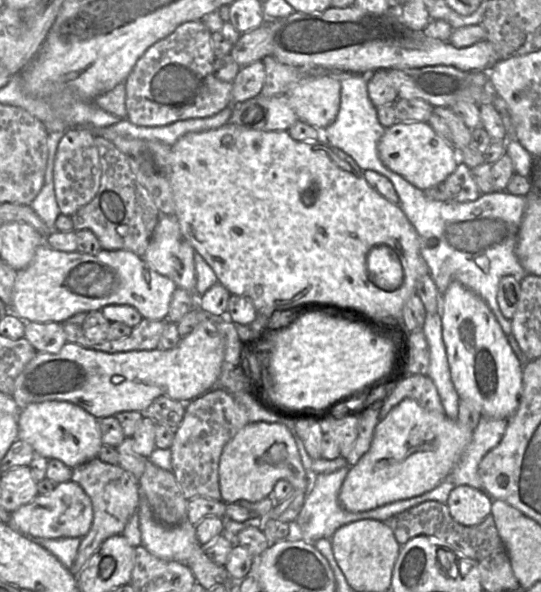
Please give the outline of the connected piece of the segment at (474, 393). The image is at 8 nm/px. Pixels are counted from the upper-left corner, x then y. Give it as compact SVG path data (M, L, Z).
M452 281L442 295L440 317L451 381L459 398L477 402L481 417L508 420L520 402L523 367L495 315L479 295Z

